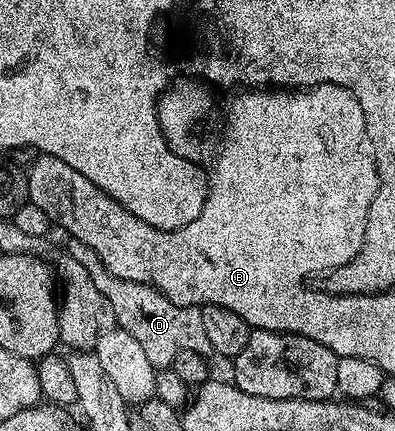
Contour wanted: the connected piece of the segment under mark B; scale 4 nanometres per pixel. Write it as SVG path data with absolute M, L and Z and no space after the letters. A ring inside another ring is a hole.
M330 83L329 90L315 91L315 94L311 94L311 96L303 90L303 98L299 98L297 102L287 98L287 90L241 90L236 95L237 97L230 102L229 109L225 112L225 133L221 136L221 149L218 150L217 157L213 160L213 172L211 168L208 173L209 196L205 200L199 218L195 218L195 222L191 222L188 228L176 228L174 232L164 232L155 226L147 226L147 222L143 222L143 218L135 218L135 214L131 214L131 210L127 210L119 202L115 202L115 198L111 198L103 190L99 190L99 186L95 186L95 182L87 182L87 178L83 178L83 174L79 174L79 170L71 170L71 166L67 166L67 162L59 162L59 158L54 156L38 155L37 161L31 166L28 165L29 202L45 210L57 228L58 226L66 228L72 239L91 246L91 250L95 250L95 254L99 254L103 266L107 266L107 270L115 278L149 284L152 288L159 289L168 300L184 308L196 308L206 304L223 306L227 310L239 314L239 318L243 318L243 322L247 322L250 329L253 330L262 328L268 332L290 332L296 336L309 336L309 323L313 312L317 312L317 308L326 306L343 306L343 295L328 296L325 292L305 292L304 286L301 285L305 280L303 272L310 269L317 272L322 268L323 263L331 262L345 266L353 261L353 257L357 256L362 242L365 240L371 202L377 197L379 187L377 163L373 157L373 149L369 145L363 110L348 90ZM315 124L323 124L323 128L327 128L327 124L333 124L335 128L331 134L327 134L327 130L323 130L323 136L319 138L319 136L315 136L315 130L309 130Z

